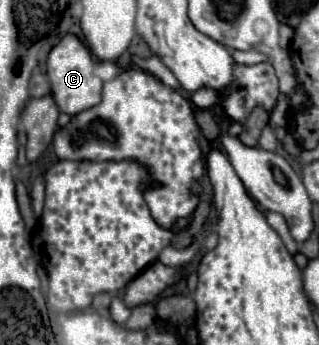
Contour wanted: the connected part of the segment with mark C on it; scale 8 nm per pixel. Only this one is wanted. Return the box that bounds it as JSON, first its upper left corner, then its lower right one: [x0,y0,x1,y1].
[47,34,101,116]

